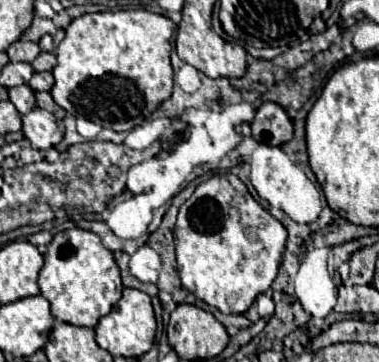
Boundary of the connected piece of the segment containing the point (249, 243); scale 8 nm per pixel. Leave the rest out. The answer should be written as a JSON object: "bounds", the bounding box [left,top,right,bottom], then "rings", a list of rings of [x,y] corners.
{"bounds":[175,173,285,313],"rings":[[[231,173],[215,175],[213,179],[203,181],[195,189],[195,193],[181,205],[177,215],[175,251],[181,285],[197,299],[205,301],[211,307],[217,307],[221,313],[245,313],[255,301],[255,297],[267,291],[277,277],[281,255],[285,251],[285,241],[285,227],[259,203],[255,203],[255,199],[239,177]]]}

